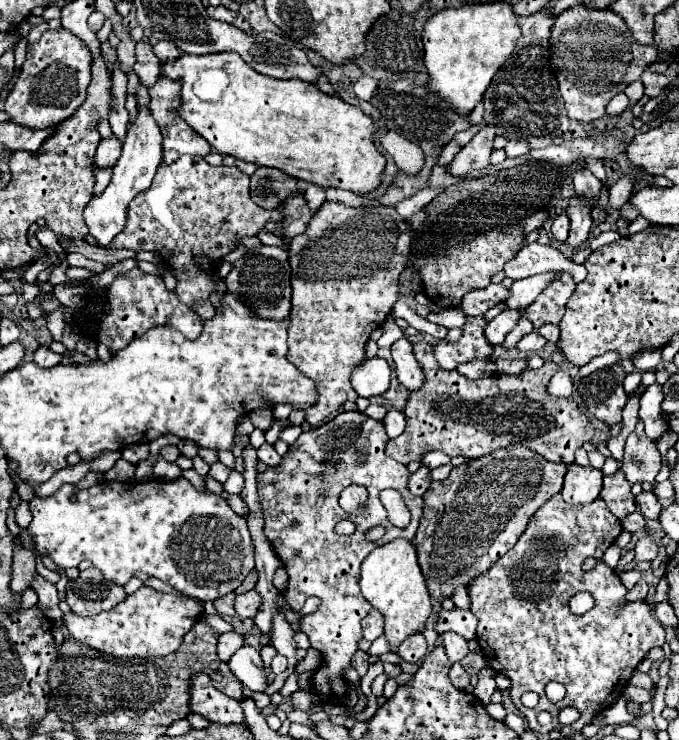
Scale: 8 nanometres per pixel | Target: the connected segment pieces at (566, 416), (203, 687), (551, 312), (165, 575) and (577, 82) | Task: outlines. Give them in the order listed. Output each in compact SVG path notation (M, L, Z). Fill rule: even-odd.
M426 342L414 344L414 356L422 366L424 384L420 390L410 392L404 408L406 430L386 444L388 456L402 464L420 460L424 452L432 450L472 460L510 444L522 444L550 462L572 464L576 450L594 436L590 418L580 412L574 398L546 392L548 380L558 372L554 362L546 360L542 368L526 370L518 376L492 374L470 380L458 370L442 370L432 356L432 346ZM450 398L460 402L446 402Z
M194 672L190 680L190 710L218 724L244 724L238 700L224 696L206 672Z
M560 272L560 276L554 278L540 292L540 296L520 312L534 324L534 328L544 324L558 324L564 316L566 302L572 296L574 288L576 288L576 282L572 280L572 276L568 276L566 272Z
M176 478L172 482L168 482L168 480L150 480L150 482L108 482L108 480L104 480L104 482L100 482L96 486L90 486L90 488L84 488L84 490L76 488L74 484L64 484L50 498L34 498L30 502L30 512L32 512L32 522L30 522L28 530L34 536L34 542L36 542L36 548L38 548L40 554L50 554L50 558L56 562L56 566L62 566L62 568L78 566L86 558L86 560L90 560L94 564L94 568L98 568L104 574L106 580L116 582L120 586L124 586L136 572L142 570L148 576L154 576L154 578L174 586L176 590L180 590L182 594L186 594L190 598L198 598L202 602L208 602L208 600L216 600L216 598L236 590L244 582L248 572L254 568L254 544L250 540L246 520L240 514L236 514L224 498L214 496L214 494L198 492L186 478Z
M570 8L556 16L550 36L552 70L556 74L564 106L572 120L592 122L606 114L606 104L626 86L640 78L646 66L658 60L654 46L640 46L632 42L624 20L610 10ZM630 42L630 52L628 52Z

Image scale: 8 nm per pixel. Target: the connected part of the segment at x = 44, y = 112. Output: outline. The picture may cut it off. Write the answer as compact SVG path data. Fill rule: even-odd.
M64 28L46 30L38 42L28 46L20 76L4 100L4 112L10 116L10 122L32 130L44 130L70 118L86 98L90 62L92 56L88 48L72 32Z

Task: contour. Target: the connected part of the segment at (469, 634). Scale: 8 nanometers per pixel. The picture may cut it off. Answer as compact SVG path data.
M442 610L438 620L436 620L436 630L438 634L446 634L446 632L456 632L458 636L472 640L476 638L476 626L478 620L474 618L474 614L470 610Z

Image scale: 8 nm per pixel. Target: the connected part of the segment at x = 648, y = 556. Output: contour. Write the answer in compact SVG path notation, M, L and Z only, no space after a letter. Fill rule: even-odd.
M646 536L646 538L640 538L638 542L636 542L636 546L634 546L634 550L636 550L636 558L634 558L634 564L640 560L654 560L656 558L656 554L658 554L658 546L656 546L656 542L650 538L650 536Z

